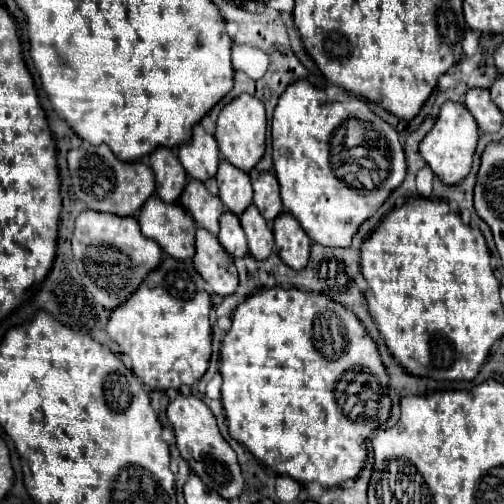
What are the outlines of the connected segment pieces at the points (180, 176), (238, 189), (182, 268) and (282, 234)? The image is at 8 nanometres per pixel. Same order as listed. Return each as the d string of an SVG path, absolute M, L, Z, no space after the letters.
M164 147L156 149L150 155L150 167L156 177L156 195L166 203L174 203L188 181L184 167L180 165L178 159L174 159L172 151Z
M222 161L216 181L220 187L220 199L224 201L226 209L240 217L252 205L252 181L248 173L228 165L228 161Z
M166 255L160 269L146 277L144 285L140 285L130 301L112 311L108 335L120 345L122 355L128 357L130 369L148 389L178 391L182 385L198 381L208 369L212 353L210 309L212 297L206 281L196 269L192 269L190 277L190 261Z
M282 213L280 217L276 217L274 237L280 259L292 269L304 269L310 257L312 241L290 213Z

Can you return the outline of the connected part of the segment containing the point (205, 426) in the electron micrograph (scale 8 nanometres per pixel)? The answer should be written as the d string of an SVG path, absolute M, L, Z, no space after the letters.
M178 395L168 405L168 421L174 427L176 445L180 449L180 455L182 459L188 461L192 473L198 475L208 489L216 491L226 501L238 499L244 491L244 477L242 477L236 453L232 451L232 447L226 443L226 439L218 431L212 411L194 395L188 395L188 397Z

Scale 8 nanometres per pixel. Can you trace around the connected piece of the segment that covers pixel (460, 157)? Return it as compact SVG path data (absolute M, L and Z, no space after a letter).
M446 101L440 109L440 115L438 115L432 131L420 143L420 153L422 153L424 161L430 165L430 169L434 171L434 175L438 175L438 179L444 185L458 185L470 173L478 137L480 137L480 131L478 131L476 119L468 113L468 109L462 103Z

